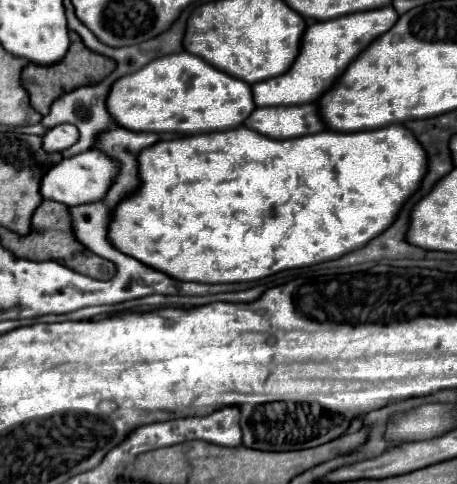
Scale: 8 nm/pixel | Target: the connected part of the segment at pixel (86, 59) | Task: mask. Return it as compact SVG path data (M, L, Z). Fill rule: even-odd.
M70 31L70 39L72 39L72 43L70 43L70 49L68 49L68 53L64 55L64 59L60 59L60 61L54 63L54 65L28 63L28 65L22 69L22 73L20 73L22 85L24 85L24 89L26 89L28 95L30 95L30 103L32 103L32 107L34 107L40 115L46 115L46 113L50 111L52 101L58 99L62 93L68 93L68 91L72 91L72 89L76 89L76 87L80 87L80 85L90 85L90 83L94 85L94 83L102 81L106 75L110 75L112 69L116 67L116 63L114 63L110 57L90 51L74 31Z

